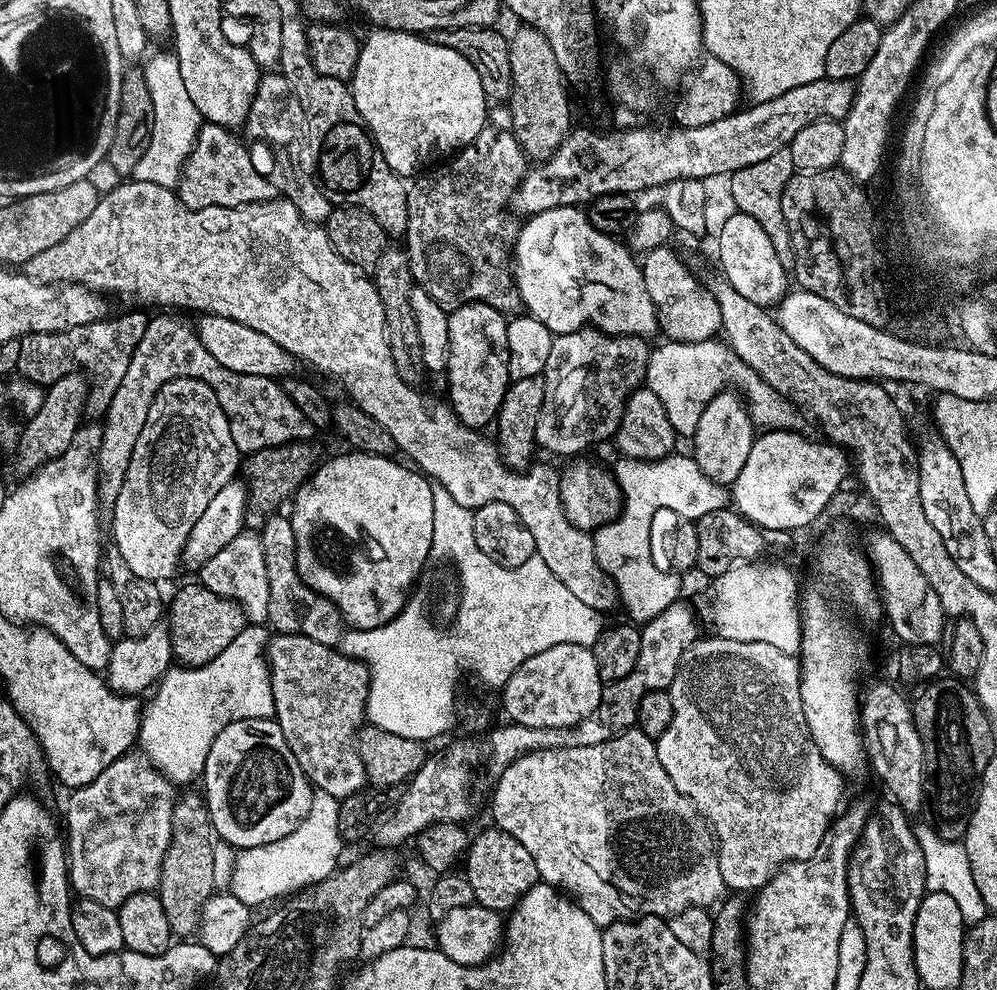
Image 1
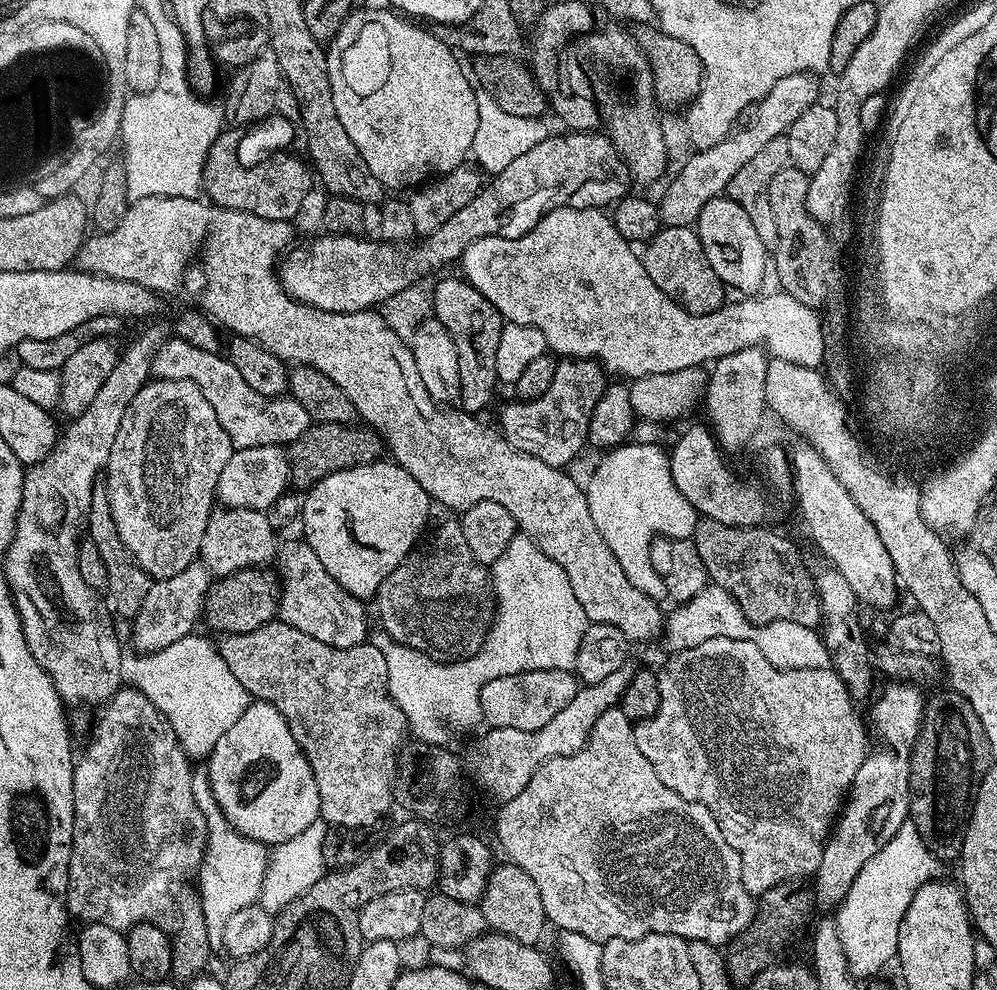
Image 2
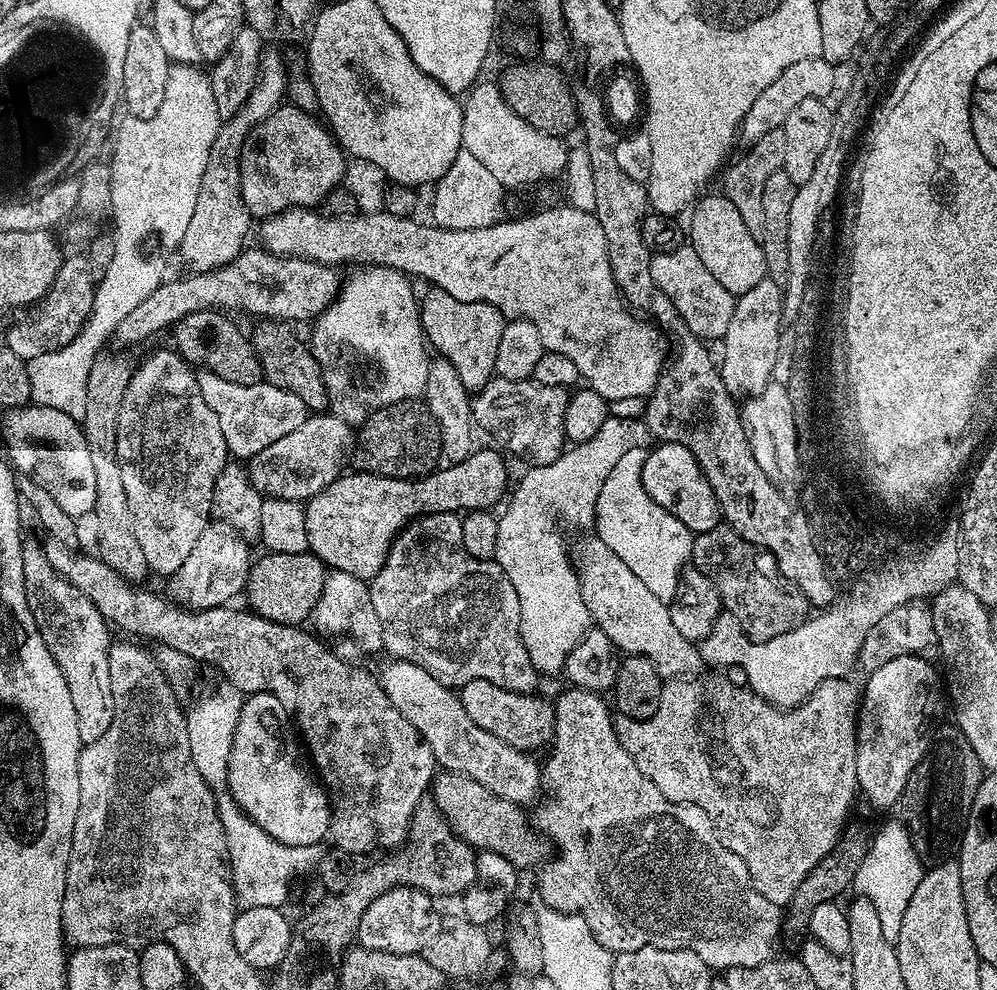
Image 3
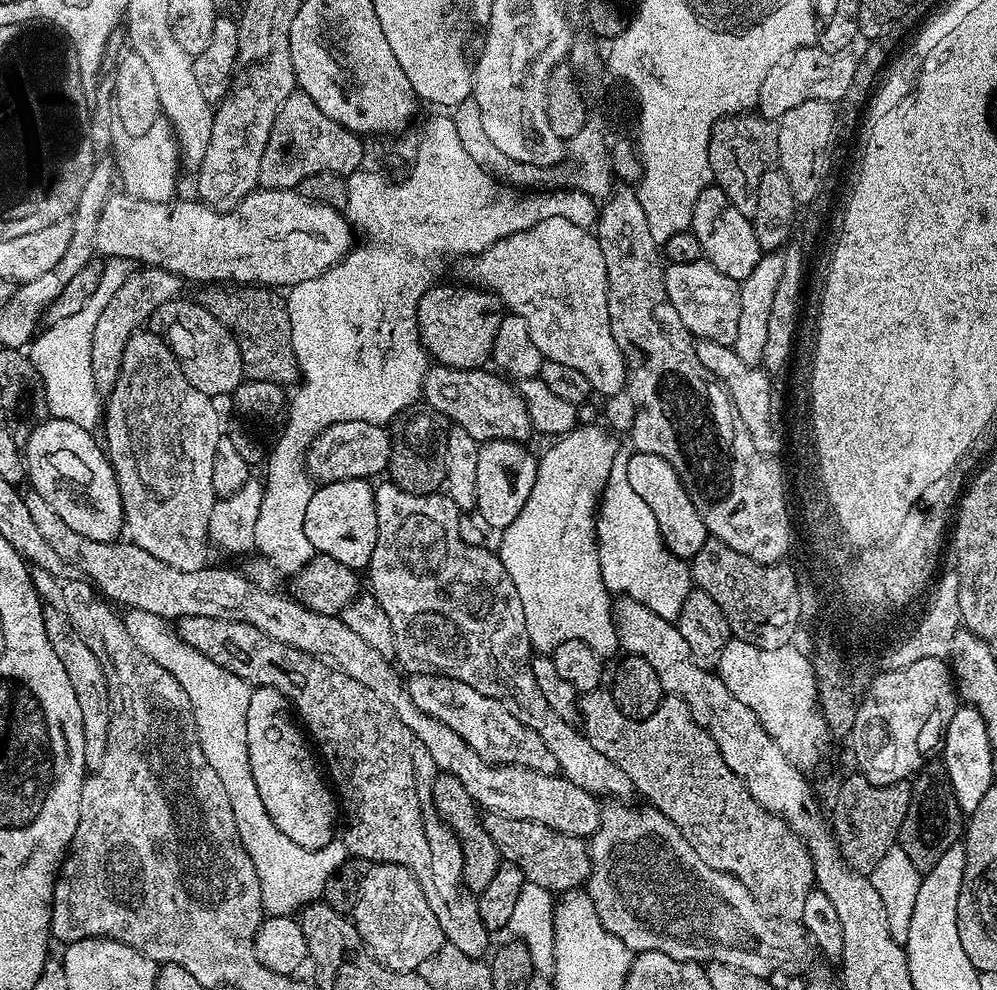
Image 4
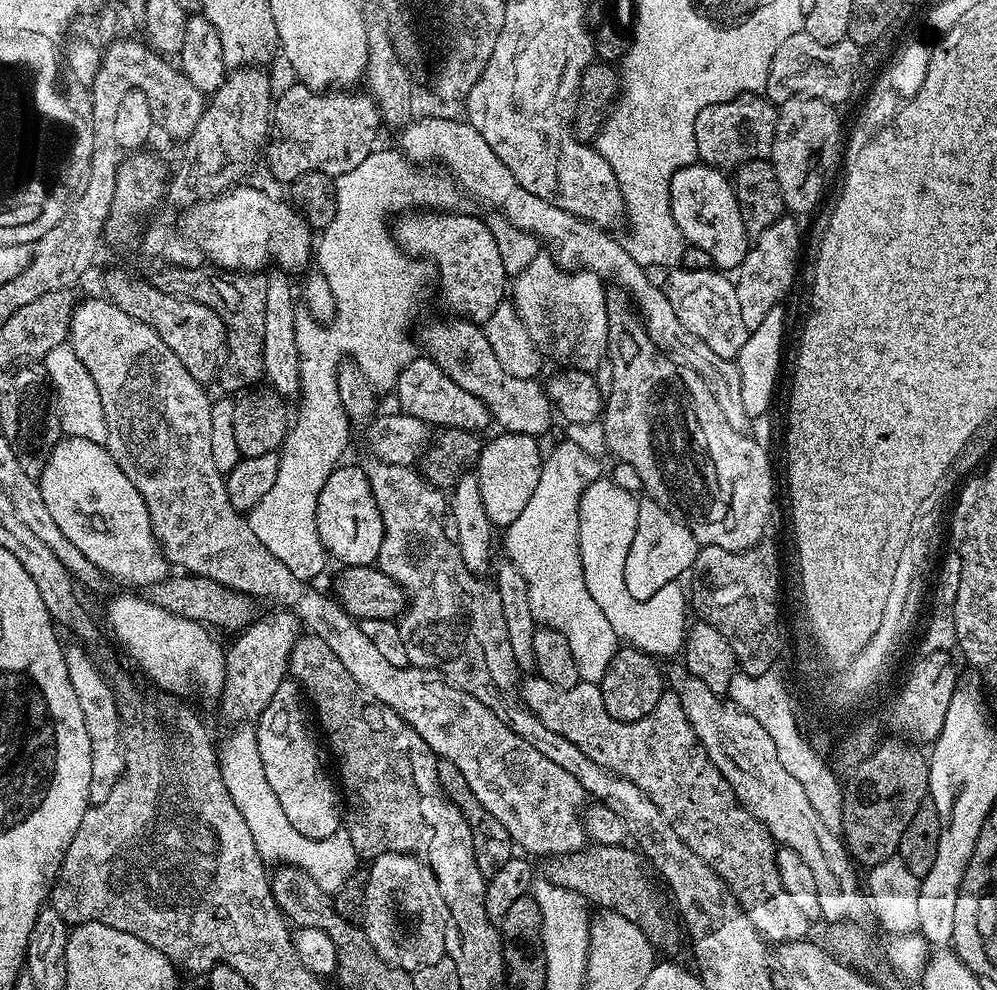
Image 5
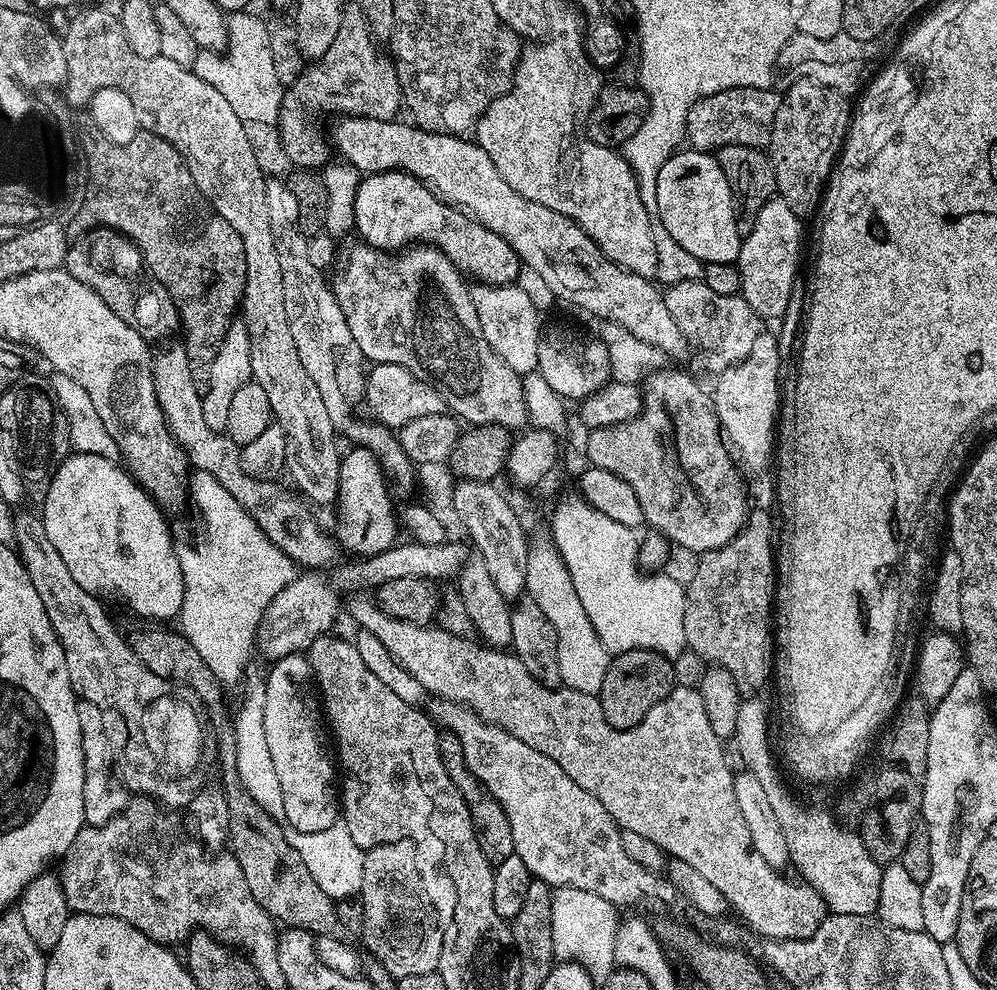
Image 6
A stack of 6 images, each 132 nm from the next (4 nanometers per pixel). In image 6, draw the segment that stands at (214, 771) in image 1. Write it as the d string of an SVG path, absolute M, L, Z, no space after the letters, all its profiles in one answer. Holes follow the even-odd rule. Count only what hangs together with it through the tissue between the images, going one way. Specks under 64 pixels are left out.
M307 655L287 656L269 668L272 669L268 672L268 681L262 684L264 725L270 758L282 786L284 820L291 831L314 834L338 823L342 812L342 800L338 795L338 760L326 731L326 720Z

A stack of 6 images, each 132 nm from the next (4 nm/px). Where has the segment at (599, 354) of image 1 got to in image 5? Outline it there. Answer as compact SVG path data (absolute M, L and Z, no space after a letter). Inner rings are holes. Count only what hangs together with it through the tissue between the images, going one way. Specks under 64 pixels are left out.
M420 354L402 370L394 389L394 397L398 403L399 411L408 416L418 418L422 423L441 428L461 428L467 432L483 433L483 428L490 424L488 408L482 402L480 396L470 394L470 390L462 390L454 381L440 368Z

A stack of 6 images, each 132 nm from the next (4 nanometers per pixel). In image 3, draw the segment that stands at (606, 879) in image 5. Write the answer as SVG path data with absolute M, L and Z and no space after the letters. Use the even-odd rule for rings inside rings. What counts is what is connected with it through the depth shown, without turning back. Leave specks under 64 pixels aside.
M440 770L432 777L430 794L440 813L448 820L448 825L454 830L454 834L467 842L471 848L481 852L502 854L502 858L506 858L506 862L510 862L517 870L539 869L549 859L550 841L548 837L536 831L529 813L519 804L510 802L506 798L498 798L498 794L486 790L486 786L482 786L482 782L474 782L474 778L466 778L457 772Z

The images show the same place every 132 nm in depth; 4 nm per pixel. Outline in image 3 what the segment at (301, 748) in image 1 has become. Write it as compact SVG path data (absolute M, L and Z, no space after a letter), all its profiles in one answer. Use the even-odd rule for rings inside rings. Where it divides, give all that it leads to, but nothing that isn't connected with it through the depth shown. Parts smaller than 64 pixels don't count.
M48 538L44 541L42 547L50 566L54 566L54 570L59 576L66 578L70 586L82 590L82 594L86 594L86 598L90 598L90 602L98 606L98 614L102 614L102 618L113 629L121 628L122 631L129 632L132 635L129 637L132 638L145 636L148 640L157 640L157 645L178 650L189 661L201 660L204 664L213 664L224 675L221 677L233 684L239 692L269 692L274 694L274 698L278 698L278 702L282 702L282 706L286 706L289 717L294 721L306 745L307 755L310 760L312 755L311 763L327 791L332 810L328 831L335 847L347 852L368 854L371 848L376 847L396 850L407 841L414 810L429 791L438 765L430 746L426 746L418 730L414 730L414 726L410 726L410 722L406 722L406 718L402 718L402 714L394 710L390 698L386 698L379 679L373 673L371 676L366 669L355 668L354 665L339 660L334 653L328 652L324 645L315 640L317 637L311 631L303 632L303 627L270 622L251 610L239 612L236 606L211 608L201 612L181 608L163 595L160 597L156 592L143 592L143 587L129 584L95 555L75 556L78 554L73 549L56 540Z

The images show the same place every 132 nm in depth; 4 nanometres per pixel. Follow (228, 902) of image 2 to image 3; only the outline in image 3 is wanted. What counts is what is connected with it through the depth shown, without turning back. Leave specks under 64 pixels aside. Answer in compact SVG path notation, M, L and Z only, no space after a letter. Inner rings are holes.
M220 682L213 692L198 697L196 705L192 709L189 707L186 712L190 754L194 758L194 766L198 766L198 774L202 774L206 786L210 786L214 794L218 822L222 822L222 830L226 834L228 866L232 869L232 889L236 891L237 905L241 909L258 906L280 908L288 900L292 883L319 865L325 849L320 844L286 846L278 842L278 838L270 838L270 834L266 834L266 830L262 830L262 826L258 826L258 822L251 820L238 806L238 802L234 802L228 781L228 759L245 699L245 693L227 682Z

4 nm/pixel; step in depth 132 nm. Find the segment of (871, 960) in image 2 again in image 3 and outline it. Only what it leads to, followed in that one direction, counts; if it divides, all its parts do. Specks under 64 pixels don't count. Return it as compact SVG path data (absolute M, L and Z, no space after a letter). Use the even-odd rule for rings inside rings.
M899 819L886 821L880 833L871 837L868 852L856 871L854 888L874 904L874 910L882 922L882 934L886 934L888 940L895 941L898 930L902 930L902 914L906 914L906 906L910 898L914 898L914 890L918 890L918 882L925 871L925 865L920 863L910 842L910 834Z

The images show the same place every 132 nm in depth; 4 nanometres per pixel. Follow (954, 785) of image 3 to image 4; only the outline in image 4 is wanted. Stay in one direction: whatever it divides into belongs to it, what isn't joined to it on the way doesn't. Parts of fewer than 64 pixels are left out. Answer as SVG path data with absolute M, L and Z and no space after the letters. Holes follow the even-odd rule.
M920 770L911 777L912 797L898 837L898 847L921 874L934 870L934 862L957 844L966 827L960 804L950 798L949 789L936 781L934 773L927 772Z

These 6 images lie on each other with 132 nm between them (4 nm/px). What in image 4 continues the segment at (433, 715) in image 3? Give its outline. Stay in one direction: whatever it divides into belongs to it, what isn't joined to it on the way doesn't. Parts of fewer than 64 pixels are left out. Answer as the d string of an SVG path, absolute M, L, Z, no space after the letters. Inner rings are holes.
M28 490L23 493L23 498L26 510L30 510L30 518L34 518L42 538L46 538L65 564L75 571L77 568L80 571L77 573L87 577L100 595L109 601L124 604L125 609L149 611L169 622L180 620L183 616L201 616L258 626L262 634L286 646L294 646L294 650L316 656L354 678L354 682L362 682L362 686L374 690L374 694L385 700L392 712L398 714L398 718L402 718L414 734L418 734L422 746L430 750L430 758L434 758L437 769L454 774L454 778L470 790L481 809L498 816L538 822L562 834L581 838L591 838L599 830L602 804L591 792L582 790L582 786L574 786L574 782L567 780L563 774L539 772L517 764L489 764L457 732L450 730L450 726L418 710L408 693L405 677L399 676L401 673L397 665L389 657L378 654L378 650L374 650L374 646L370 646L361 636L354 634L354 630L350 630L350 626L346 626L339 616L318 614L293 600L291 595L284 593L283 596L280 590L264 588L255 579L247 580L232 568L205 566L202 570L174 570L174 566L166 566L166 562L154 558L154 554L146 554L146 550L137 544L120 544L116 540L94 542L78 534L78 530L66 526L42 494Z

